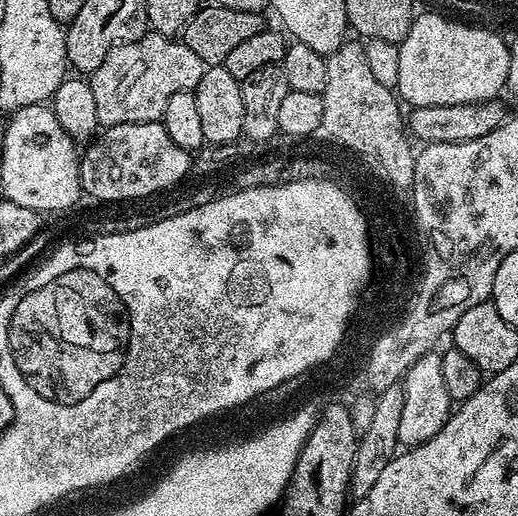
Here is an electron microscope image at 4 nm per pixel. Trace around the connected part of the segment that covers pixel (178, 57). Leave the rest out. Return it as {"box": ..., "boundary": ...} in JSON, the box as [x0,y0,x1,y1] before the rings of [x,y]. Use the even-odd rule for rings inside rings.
{"box":[90,32,205,125],"boundary":[[[149,32],[133,42],[120,43],[90,75],[99,125],[161,121],[170,96],[183,90],[195,91],[205,69],[204,62],[186,48],[183,40],[167,34]]]}

